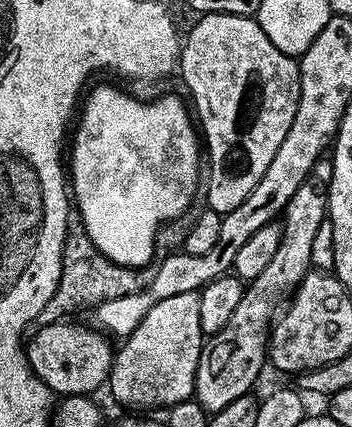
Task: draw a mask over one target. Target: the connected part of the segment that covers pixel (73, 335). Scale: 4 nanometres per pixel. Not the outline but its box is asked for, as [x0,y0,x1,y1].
[26,322,114,396]

